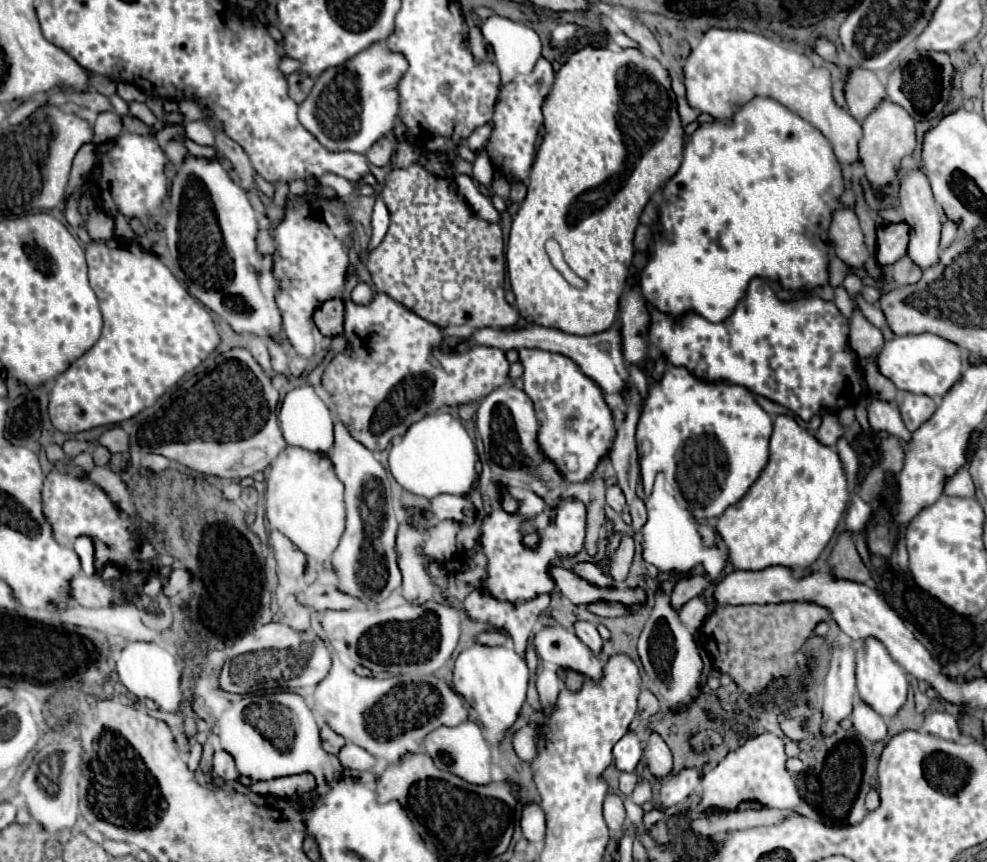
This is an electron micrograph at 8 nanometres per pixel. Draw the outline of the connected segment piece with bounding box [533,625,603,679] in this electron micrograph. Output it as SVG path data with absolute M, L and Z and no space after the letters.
M561 625L543 627L533 635L533 645L543 661L555 663L579 671L591 679L601 677L603 663L593 655L593 651L569 629Z

